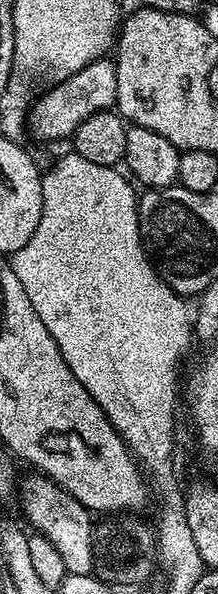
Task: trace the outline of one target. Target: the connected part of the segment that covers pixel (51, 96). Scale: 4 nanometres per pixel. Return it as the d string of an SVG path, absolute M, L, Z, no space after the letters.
M112 60L92 61L83 71L71 75L66 81L48 86L41 98L32 102L27 113L27 129L41 141L61 141L72 138L79 123L91 115L112 110L117 104L117 66Z

